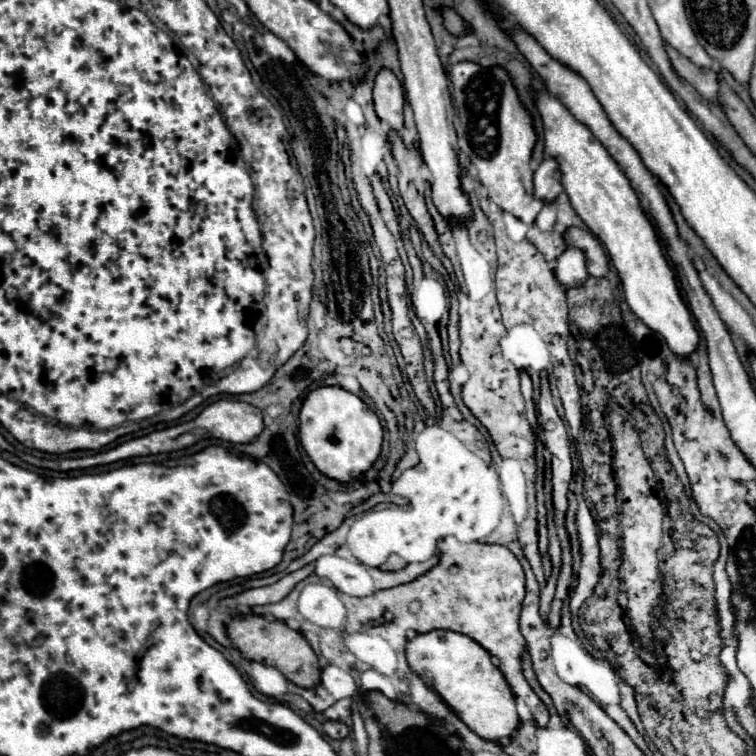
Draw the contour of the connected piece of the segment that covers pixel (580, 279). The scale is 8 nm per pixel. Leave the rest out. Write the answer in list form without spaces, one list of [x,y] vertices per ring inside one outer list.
[[[570,246],[562,256],[558,256],[556,260],[556,278],[564,288],[572,288],[572,286],[582,286],[588,278],[588,270],[586,270],[586,258],[584,252],[580,248]]]

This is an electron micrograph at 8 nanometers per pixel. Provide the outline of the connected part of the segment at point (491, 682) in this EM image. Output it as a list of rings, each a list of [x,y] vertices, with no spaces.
[[[452,630],[416,634],[406,644],[406,658],[410,668],[422,676],[428,686],[434,686],[434,690],[456,712],[456,716],[480,738],[496,742],[516,730],[520,718],[516,714],[514,694],[502,672],[492,664],[486,648],[482,648],[470,636]]]

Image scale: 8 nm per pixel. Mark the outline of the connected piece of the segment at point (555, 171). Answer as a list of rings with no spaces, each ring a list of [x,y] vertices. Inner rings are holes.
[[[550,156],[542,160],[538,170],[534,172],[534,196],[546,202],[552,202],[564,188],[560,184],[562,172],[558,168],[558,162]]]

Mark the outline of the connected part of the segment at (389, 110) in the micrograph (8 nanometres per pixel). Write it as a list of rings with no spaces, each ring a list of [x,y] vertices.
[[[382,68],[376,74],[372,96],[374,96],[374,106],[376,106],[378,118],[390,122],[390,128],[398,132],[404,124],[404,114],[402,114],[404,88],[392,70]]]

